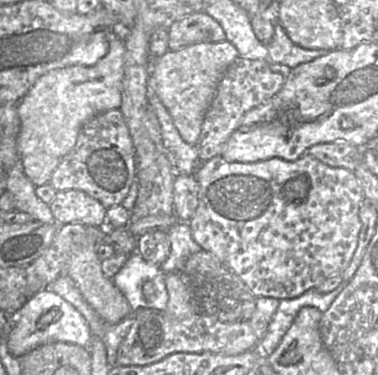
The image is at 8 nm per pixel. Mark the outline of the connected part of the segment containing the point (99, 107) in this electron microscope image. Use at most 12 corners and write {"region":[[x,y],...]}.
{"region":[[126,44],[38,78],[17,152],[37,187],[98,115],[121,107]]}

